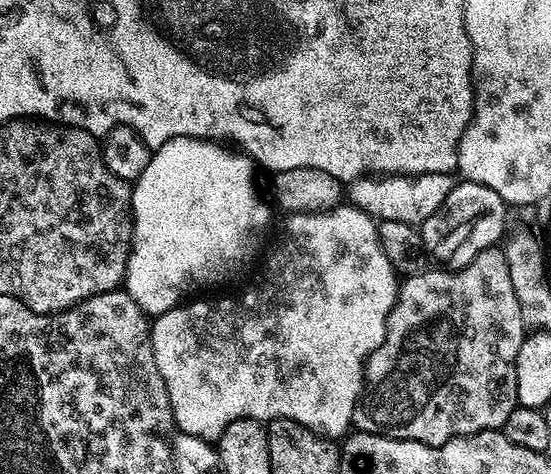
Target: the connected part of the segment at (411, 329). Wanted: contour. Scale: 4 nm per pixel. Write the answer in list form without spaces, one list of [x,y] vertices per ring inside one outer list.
[[[492,247],[481,251],[464,269],[448,271],[443,267],[434,268],[424,268],[420,272],[402,278],[399,294],[395,297],[393,307],[387,316],[385,339],[381,347],[377,347],[368,355],[363,366],[363,392],[359,394],[359,402],[355,405],[351,416],[352,426],[360,433],[392,437],[398,441],[444,445],[446,441],[451,441],[454,437],[468,437],[486,429],[502,430],[505,419],[509,419],[509,415],[513,415],[513,411],[520,406],[515,360],[523,346],[525,326],[521,315],[521,303],[517,303],[517,295],[513,295],[513,279],[509,279],[509,263],[505,259],[502,248]]]

